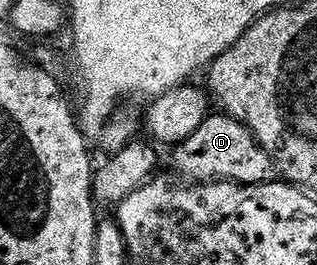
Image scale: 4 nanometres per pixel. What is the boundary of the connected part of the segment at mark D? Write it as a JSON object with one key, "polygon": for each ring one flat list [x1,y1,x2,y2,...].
{"polygon":[[217,112,208,115,195,131,195,176,208,176,210,181,255,185,270,181,274,174,274,159,240,119]]}

